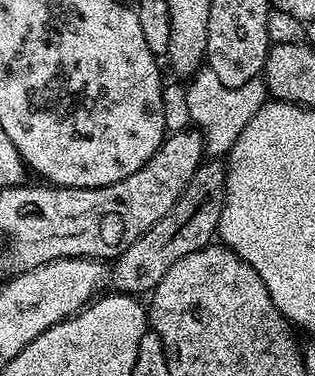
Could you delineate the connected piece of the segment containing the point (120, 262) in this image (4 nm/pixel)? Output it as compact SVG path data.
M212 157L201 163L199 169L190 177L190 185L178 197L174 209L162 217L134 245L130 245L117 255L110 267L110 283L121 295L147 296L156 290L158 281L166 277L174 261L182 261L186 253L198 253L198 249L209 246L217 238L220 229L220 218L226 197L226 177L228 168L225 160Z

